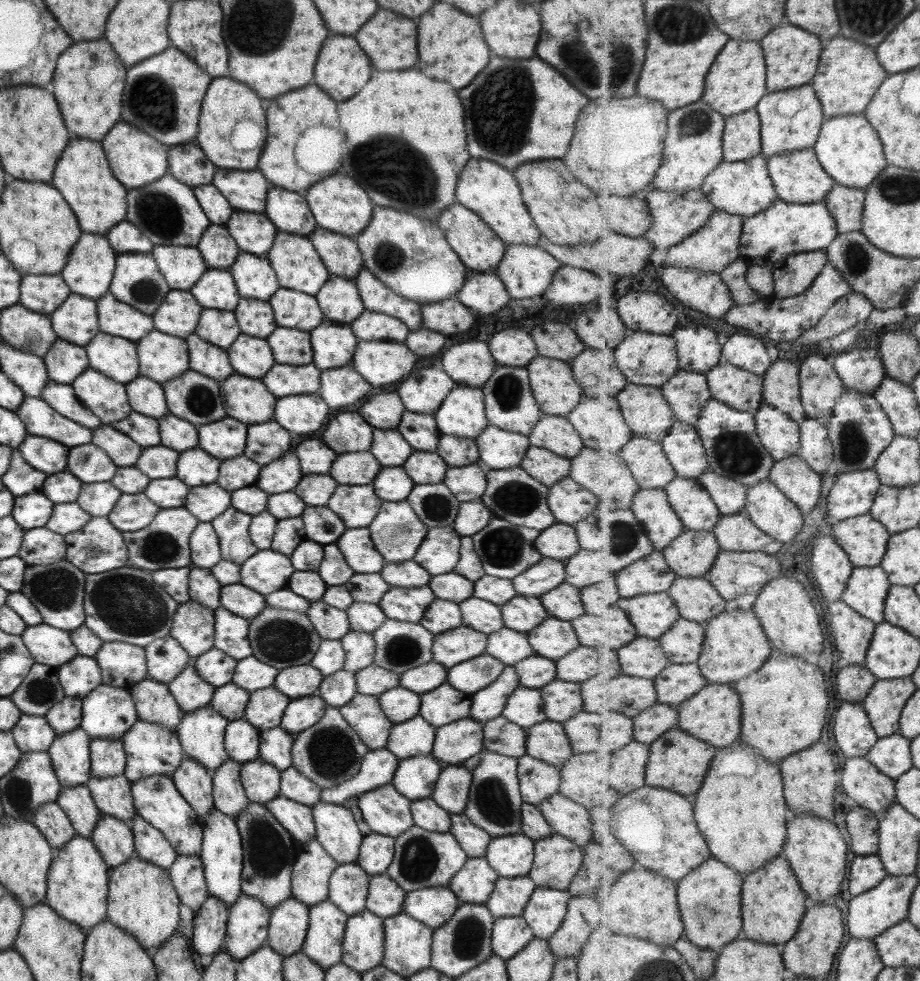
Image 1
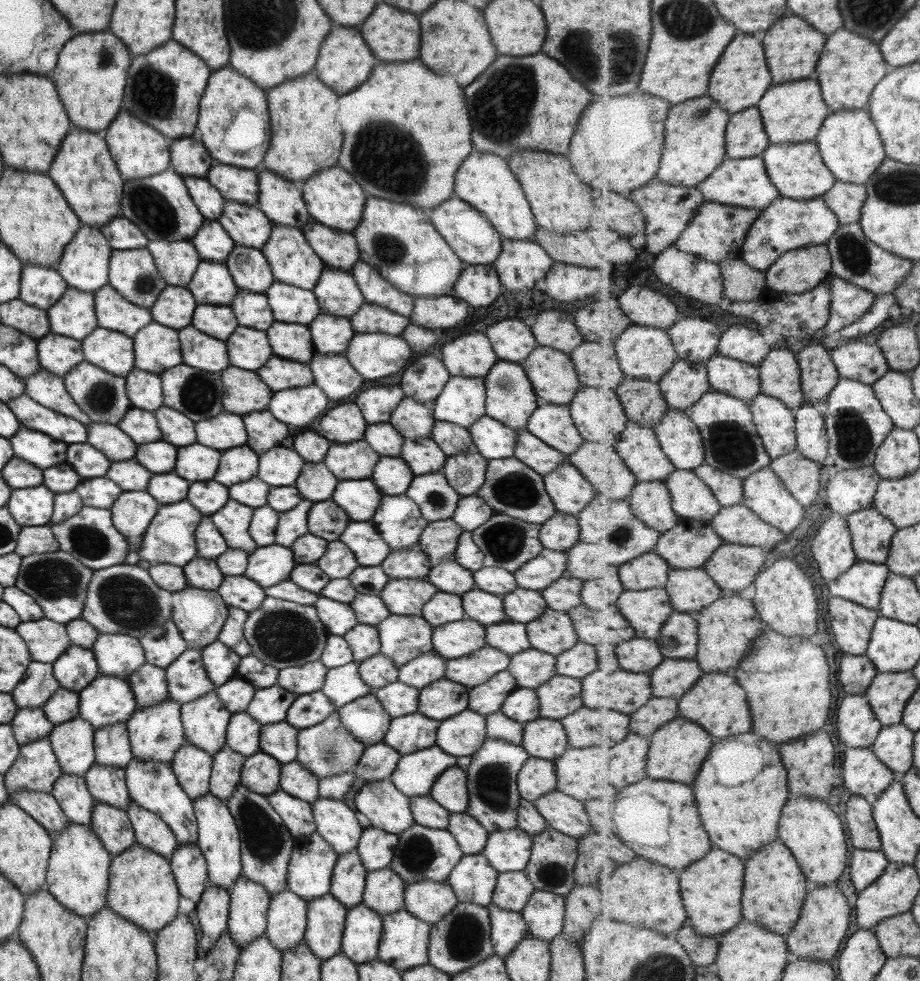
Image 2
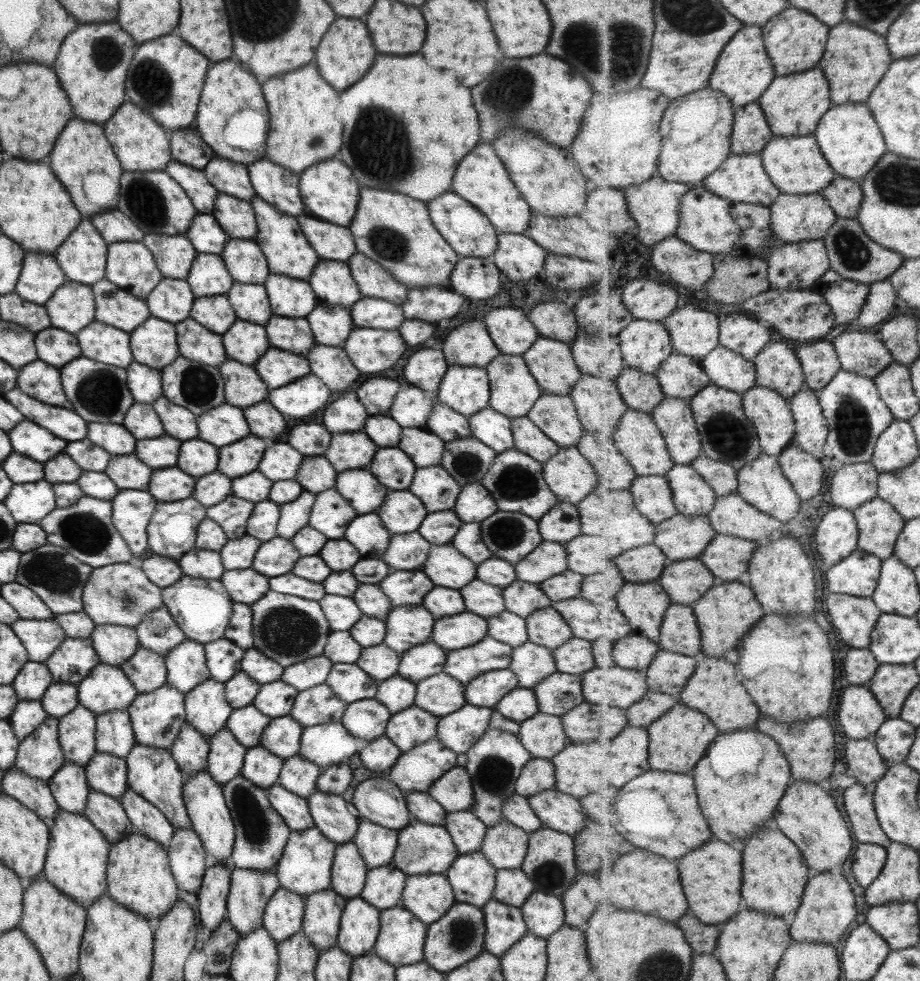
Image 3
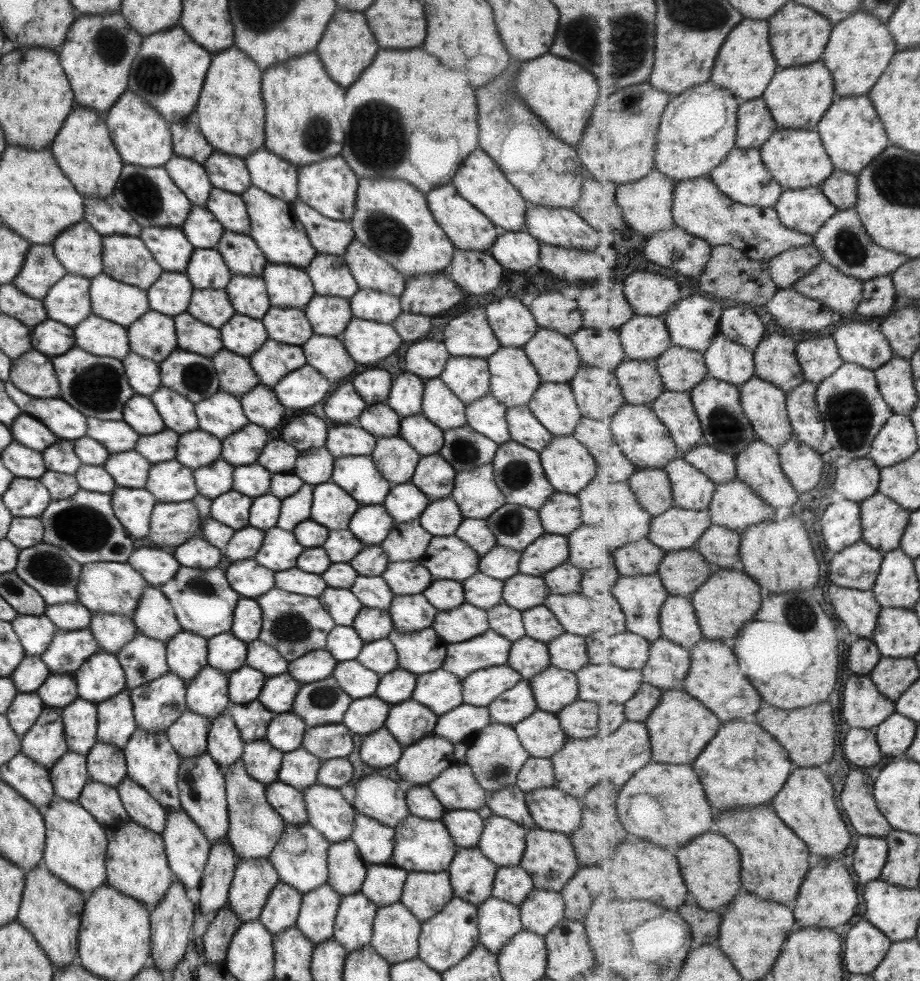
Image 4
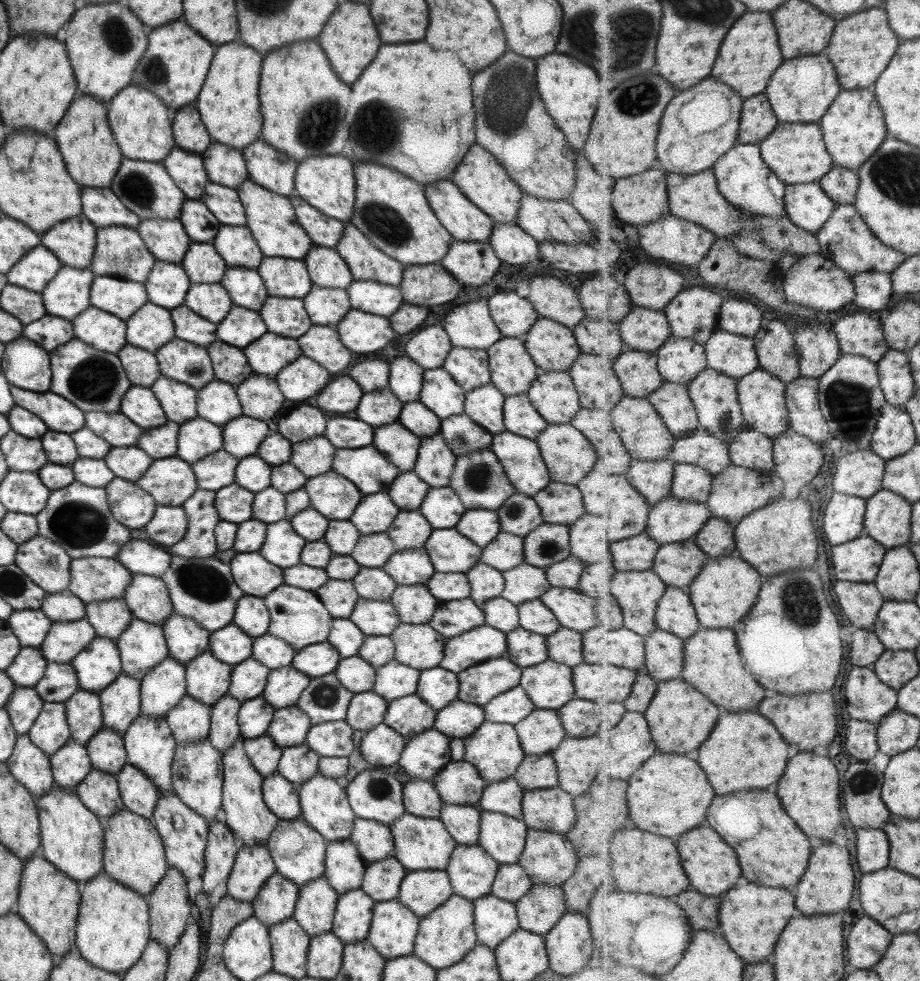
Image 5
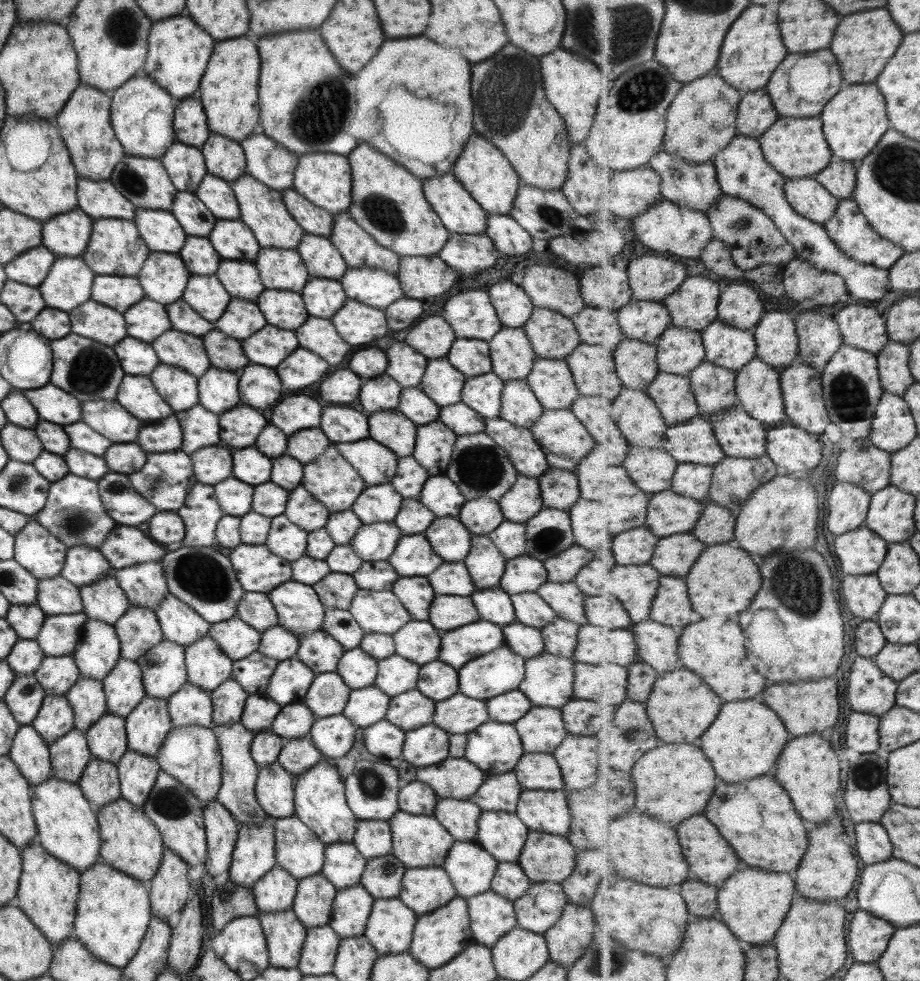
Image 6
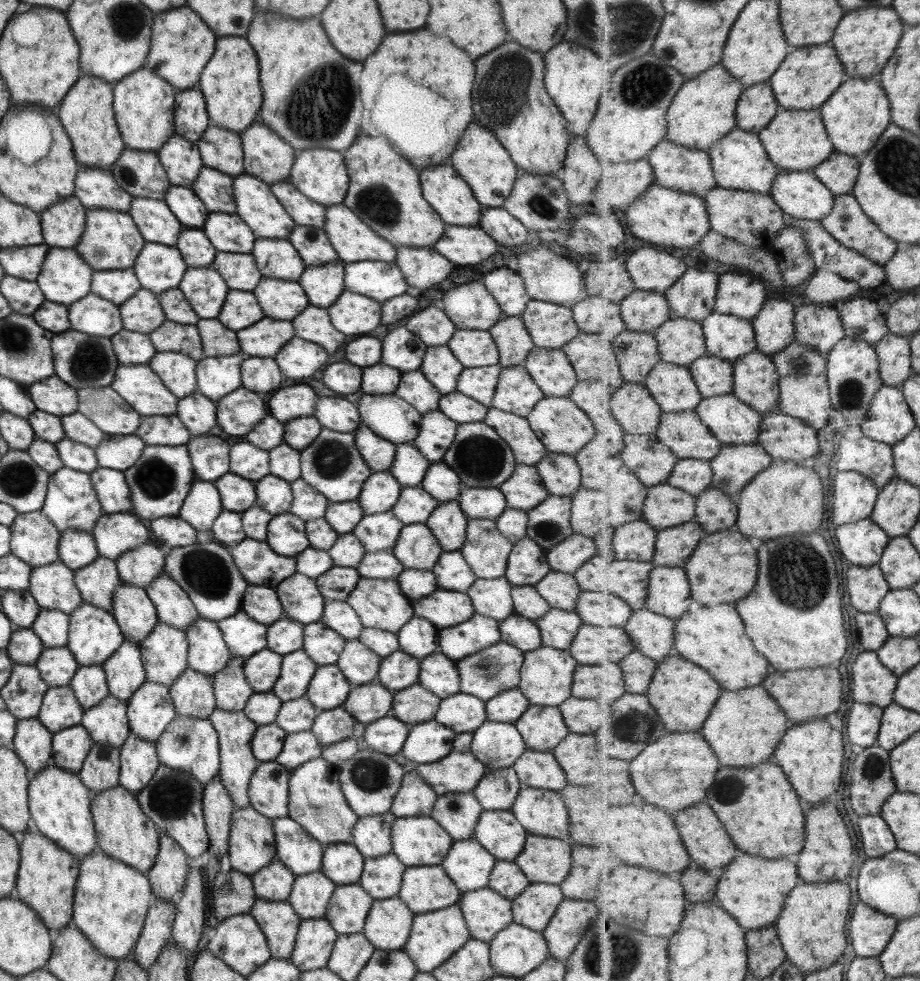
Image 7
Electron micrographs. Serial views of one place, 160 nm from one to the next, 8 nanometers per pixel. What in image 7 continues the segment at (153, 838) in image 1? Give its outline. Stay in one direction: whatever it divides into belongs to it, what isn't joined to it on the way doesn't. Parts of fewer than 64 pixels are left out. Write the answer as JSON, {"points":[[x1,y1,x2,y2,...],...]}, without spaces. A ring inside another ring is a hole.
{"points":[[130,734,120,748,118,785,135,795,143,790,160,765,153,742]]}

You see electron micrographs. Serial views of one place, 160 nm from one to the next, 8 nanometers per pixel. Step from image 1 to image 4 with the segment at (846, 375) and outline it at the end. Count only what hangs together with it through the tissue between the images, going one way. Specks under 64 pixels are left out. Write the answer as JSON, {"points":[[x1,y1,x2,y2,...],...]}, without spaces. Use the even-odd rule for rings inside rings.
{"points":[[842,320,833,336,844,362,861,364,865,368,875,371,896,356,894,349,891,348,890,341,887,340,886,333,881,329,874,330,871,325,861,323,861,321]]}

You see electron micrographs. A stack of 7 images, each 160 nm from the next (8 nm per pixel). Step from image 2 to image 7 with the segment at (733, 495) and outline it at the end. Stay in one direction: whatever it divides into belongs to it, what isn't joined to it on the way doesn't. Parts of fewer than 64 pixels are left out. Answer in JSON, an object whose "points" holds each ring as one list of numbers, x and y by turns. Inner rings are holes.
{"points":[[696,410,662,413,655,435,680,459,711,461,723,447]]}

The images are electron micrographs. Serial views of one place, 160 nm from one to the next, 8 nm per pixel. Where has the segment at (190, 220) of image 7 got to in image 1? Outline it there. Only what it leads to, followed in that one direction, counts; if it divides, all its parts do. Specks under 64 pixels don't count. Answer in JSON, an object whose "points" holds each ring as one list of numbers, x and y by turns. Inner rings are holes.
{"points":[[210,224,201,235,196,249,206,268,229,271,240,252,224,225]]}

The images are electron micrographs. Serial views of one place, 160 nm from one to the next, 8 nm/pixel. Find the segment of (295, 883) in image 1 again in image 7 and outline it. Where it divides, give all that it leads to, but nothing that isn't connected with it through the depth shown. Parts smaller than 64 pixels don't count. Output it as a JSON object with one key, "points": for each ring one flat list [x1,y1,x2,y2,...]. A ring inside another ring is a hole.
{"points":[[288,817,272,820,275,857,295,876,319,871,323,847]]}

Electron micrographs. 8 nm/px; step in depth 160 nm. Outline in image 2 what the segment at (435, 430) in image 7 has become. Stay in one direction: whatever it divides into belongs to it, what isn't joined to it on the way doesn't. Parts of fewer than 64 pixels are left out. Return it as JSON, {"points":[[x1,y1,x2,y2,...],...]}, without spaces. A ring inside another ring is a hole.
{"points":[[441,471,414,476,404,495,417,505,420,515,428,523,452,518,460,499]]}

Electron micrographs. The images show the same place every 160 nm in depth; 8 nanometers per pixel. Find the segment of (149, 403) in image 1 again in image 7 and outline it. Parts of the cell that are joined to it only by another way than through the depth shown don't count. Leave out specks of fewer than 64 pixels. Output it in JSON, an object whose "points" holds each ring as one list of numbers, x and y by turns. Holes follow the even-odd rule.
{"points":[[121,329,109,339,118,364,148,364,156,353,153,344,139,332]]}

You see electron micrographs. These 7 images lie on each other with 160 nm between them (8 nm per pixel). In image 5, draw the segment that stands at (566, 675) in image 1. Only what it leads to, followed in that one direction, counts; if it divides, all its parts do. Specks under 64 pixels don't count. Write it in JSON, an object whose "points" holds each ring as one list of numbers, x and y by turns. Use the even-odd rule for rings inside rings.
{"points":[[559,627,545,639,548,659,569,667,583,663,582,636,569,628]]}

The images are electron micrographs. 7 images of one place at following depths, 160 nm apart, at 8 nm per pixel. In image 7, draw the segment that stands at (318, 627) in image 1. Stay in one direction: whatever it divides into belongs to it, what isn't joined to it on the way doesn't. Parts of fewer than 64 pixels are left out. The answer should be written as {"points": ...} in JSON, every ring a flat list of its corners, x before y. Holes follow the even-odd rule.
{"points":[[333,566,327,572,315,578,317,591,327,600,346,602,349,593,359,583,359,574,353,568]]}

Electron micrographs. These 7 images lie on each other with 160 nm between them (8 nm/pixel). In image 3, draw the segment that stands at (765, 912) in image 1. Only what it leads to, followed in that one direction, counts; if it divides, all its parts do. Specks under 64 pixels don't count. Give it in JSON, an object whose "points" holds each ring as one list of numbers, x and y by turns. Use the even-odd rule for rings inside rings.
{"points":[[763,828,744,846,742,895,744,907,792,919,801,906,812,871,806,865,802,849,781,830]]}

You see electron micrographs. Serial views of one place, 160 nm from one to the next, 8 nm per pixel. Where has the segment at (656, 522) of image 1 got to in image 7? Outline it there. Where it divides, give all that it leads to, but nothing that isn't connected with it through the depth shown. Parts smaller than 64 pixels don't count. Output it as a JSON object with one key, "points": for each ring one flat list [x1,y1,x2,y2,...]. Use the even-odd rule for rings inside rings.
{"points":[[626,434,623,452,625,464,637,473,647,487,665,484,680,459,656,435]]}

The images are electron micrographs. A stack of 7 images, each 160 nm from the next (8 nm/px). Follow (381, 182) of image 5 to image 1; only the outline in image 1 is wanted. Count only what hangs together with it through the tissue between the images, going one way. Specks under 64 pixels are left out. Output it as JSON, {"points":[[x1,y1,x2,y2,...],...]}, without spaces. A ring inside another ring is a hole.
{"points":[[374,206,371,222,354,239,362,256,363,268,367,269,387,288,393,290,397,296,402,296,419,305,453,298,467,277,467,268,451,250,440,228,436,224,429,224,415,216]]}

